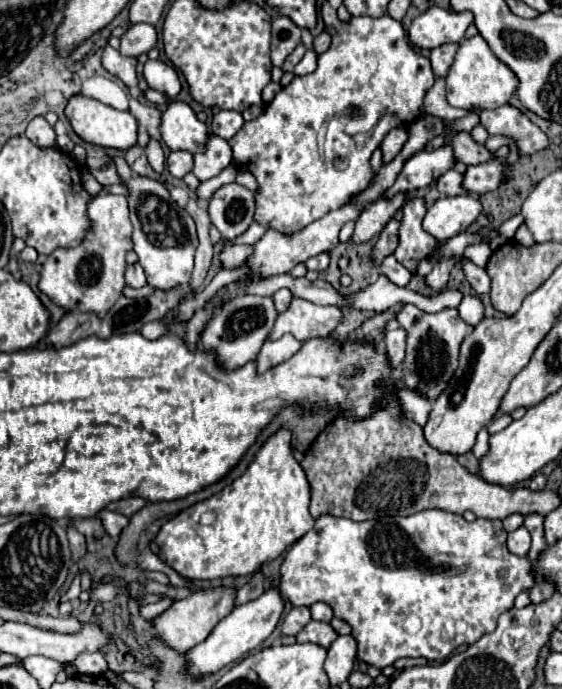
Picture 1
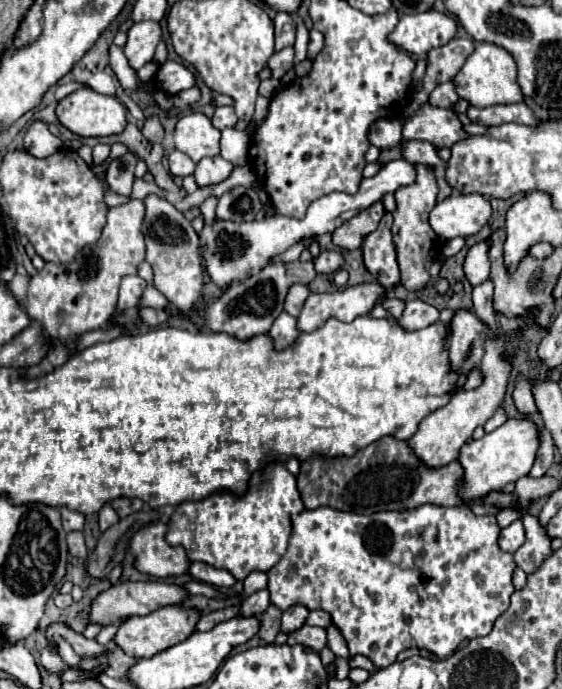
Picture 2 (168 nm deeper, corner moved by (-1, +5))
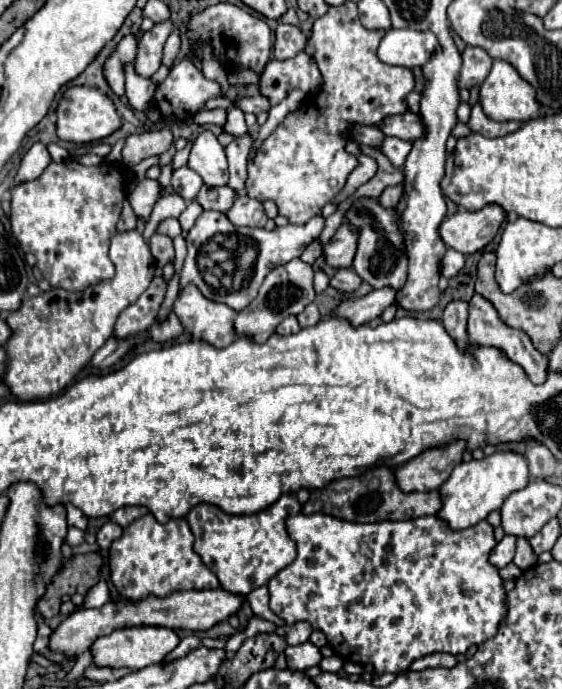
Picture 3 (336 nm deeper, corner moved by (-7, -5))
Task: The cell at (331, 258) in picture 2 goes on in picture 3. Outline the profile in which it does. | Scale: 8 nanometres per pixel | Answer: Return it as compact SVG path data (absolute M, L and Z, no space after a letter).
M350 268L338 270L334 274L334 278L330 280L330 286L340 290L340 292L352 292L352 290L360 288L360 284L362 284L362 278L354 270L350 270Z

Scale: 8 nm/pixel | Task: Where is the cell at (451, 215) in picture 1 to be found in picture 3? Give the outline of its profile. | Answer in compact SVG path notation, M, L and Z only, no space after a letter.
M488 204L478 212L460 208L442 222L440 236L446 246L462 252L464 256L474 254L492 242L504 222L504 216L506 212L496 204Z

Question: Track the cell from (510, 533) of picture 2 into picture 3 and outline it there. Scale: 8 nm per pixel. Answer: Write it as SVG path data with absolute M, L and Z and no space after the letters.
M504 536L490 552L490 564L496 566L496 568L504 568L506 564L512 562L514 558L514 544L516 544L516 538L512 536Z

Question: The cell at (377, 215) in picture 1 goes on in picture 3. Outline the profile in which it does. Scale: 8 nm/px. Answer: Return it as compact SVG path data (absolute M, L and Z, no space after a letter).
M342 222L336 234L324 244L324 254L326 264L336 270L352 266L352 258L356 254L356 232L352 232L348 222Z

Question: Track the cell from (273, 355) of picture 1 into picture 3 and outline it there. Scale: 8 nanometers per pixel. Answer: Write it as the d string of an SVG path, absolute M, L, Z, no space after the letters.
M288 316L288 318L282 320L282 322L278 324L278 328L276 328L278 334L294 334L294 332L298 332L298 330L300 330L300 324L298 324L296 316Z

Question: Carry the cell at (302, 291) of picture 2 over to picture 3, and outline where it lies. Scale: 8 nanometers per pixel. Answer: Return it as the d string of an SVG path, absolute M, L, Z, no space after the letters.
M308 304L308 306L304 308L304 312L298 314L298 322L300 322L302 328L308 328L308 326L318 324L318 322L320 322L320 312L318 312L316 304Z

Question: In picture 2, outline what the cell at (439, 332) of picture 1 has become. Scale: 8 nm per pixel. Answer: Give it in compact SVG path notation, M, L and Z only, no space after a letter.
M386 298L382 302L382 306L394 316L394 318L400 318L402 312L404 312L404 300L398 300L398 298Z

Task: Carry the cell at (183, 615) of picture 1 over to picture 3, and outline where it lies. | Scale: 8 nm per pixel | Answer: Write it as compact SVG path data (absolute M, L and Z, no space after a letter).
M132 626L132 628L118 628L110 632L108 636L98 636L92 646L92 664L94 666L108 666L108 668L132 668L140 670L144 666L160 664L168 652L176 648L180 642L178 634L170 628L160 628L160 626Z

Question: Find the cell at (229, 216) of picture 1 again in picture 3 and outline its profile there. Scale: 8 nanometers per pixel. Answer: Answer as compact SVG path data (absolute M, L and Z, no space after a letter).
M240 192L236 196L236 202L232 210L228 210L228 220L236 227L260 227L263 228L268 221L263 204L258 200L246 196Z

